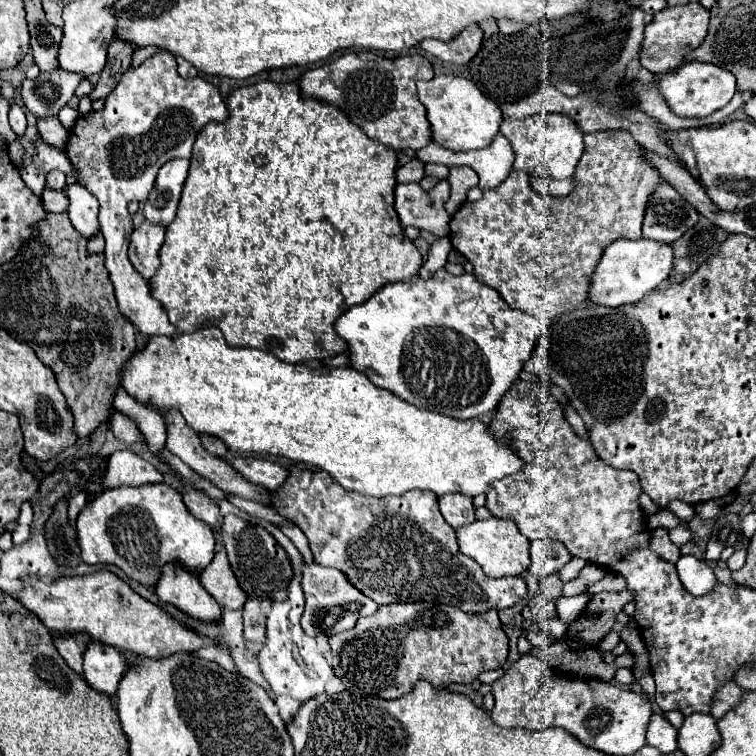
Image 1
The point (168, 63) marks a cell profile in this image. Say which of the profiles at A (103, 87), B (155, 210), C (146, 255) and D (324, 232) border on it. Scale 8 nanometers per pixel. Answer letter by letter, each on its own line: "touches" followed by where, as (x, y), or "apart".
A: touches (117, 82)
B: touches (158, 172)
C: touches (131, 262)
D: touches (162, 307)

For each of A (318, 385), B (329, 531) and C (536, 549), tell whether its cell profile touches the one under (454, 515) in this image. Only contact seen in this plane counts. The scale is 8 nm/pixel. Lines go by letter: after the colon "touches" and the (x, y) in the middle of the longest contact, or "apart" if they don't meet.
A: touches (457, 492)
B: touches (443, 516)
C: apart

